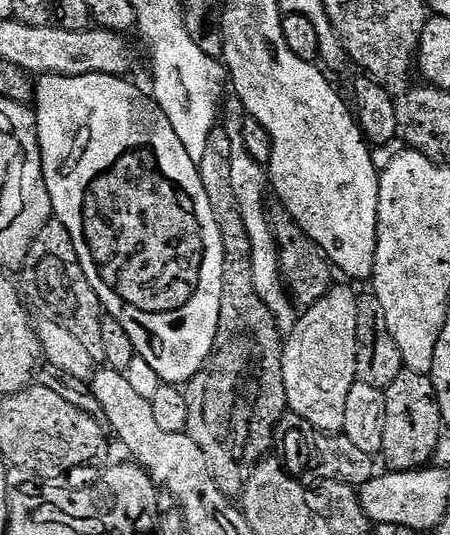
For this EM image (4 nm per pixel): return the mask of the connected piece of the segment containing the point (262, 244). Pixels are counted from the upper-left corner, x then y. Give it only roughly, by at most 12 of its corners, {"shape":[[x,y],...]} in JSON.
{"shape":[[242,101],[224,102],[232,189],[252,244],[252,284],[284,336],[300,314],[268,217],[268,174],[242,139]]}

